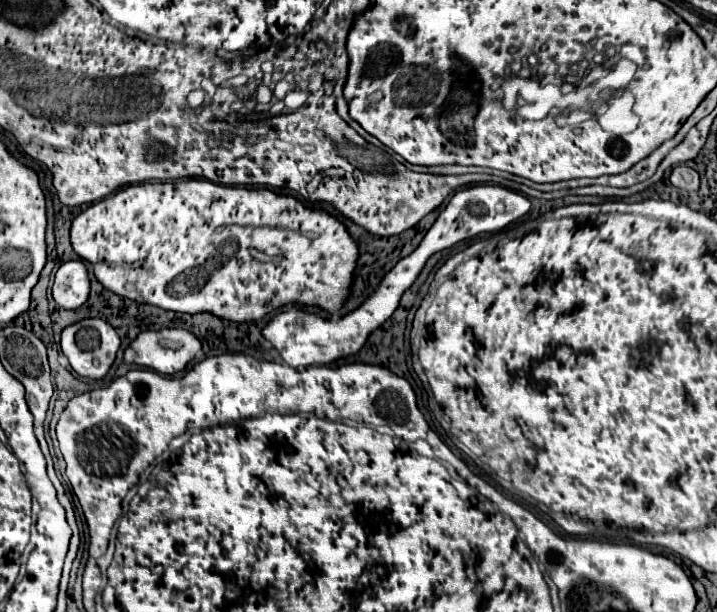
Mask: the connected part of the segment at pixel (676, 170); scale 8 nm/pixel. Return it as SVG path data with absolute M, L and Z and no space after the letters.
M685 164L673 166L669 180L675 188L681 188L681 190L697 190L699 188L699 174Z

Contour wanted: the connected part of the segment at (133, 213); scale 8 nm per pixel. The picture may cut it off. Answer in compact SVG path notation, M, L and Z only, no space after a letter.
M199 178L133 184L133 186L127 186L127 188L119 190L117 194L111 194L111 196L103 198L97 204L91 204L87 210L83 210L73 220L71 244L73 244L75 252L81 258L85 258L85 260L89 260L93 264L95 278L107 290L111 290L111 292L115 292L119 296L143 302L143 304L159 306L159 308L165 308L165 310L175 310L175 312L189 312L189 314L213 312L219 318L229 318L229 320L235 320L235 322L261 320L265 314L277 310L279 306L283 306L287 302L307 302L307 304L321 306L327 312L341 310L341 306L343 306L343 302L345 302L345 298L349 294L355 262L357 262L357 256L359 256L357 244L349 236L347 228L337 218L333 218L331 214L327 214L323 210L311 210L311 208L303 206L299 200L295 200L293 196L281 196L281 194L275 194L273 190L267 190L267 188L259 188L259 190L231 188L231 186L221 186L221 184L199 180Z

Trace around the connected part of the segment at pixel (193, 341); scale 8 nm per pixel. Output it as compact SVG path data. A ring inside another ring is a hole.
M163 328L163 330L147 330L141 332L125 350L125 362L141 366L141 368L149 368L155 370L159 374L177 374L181 370L185 370L185 366L201 352L201 340L185 330L185 328Z

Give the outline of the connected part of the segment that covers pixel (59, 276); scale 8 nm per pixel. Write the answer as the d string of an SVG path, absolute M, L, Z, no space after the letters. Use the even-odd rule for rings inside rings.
M69 260L59 266L53 284L53 298L65 310L83 306L91 292L91 280L83 260Z

